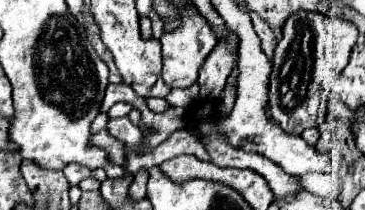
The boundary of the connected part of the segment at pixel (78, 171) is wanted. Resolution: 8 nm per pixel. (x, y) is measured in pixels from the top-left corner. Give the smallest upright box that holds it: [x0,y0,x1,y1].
[62,163,104,185]

